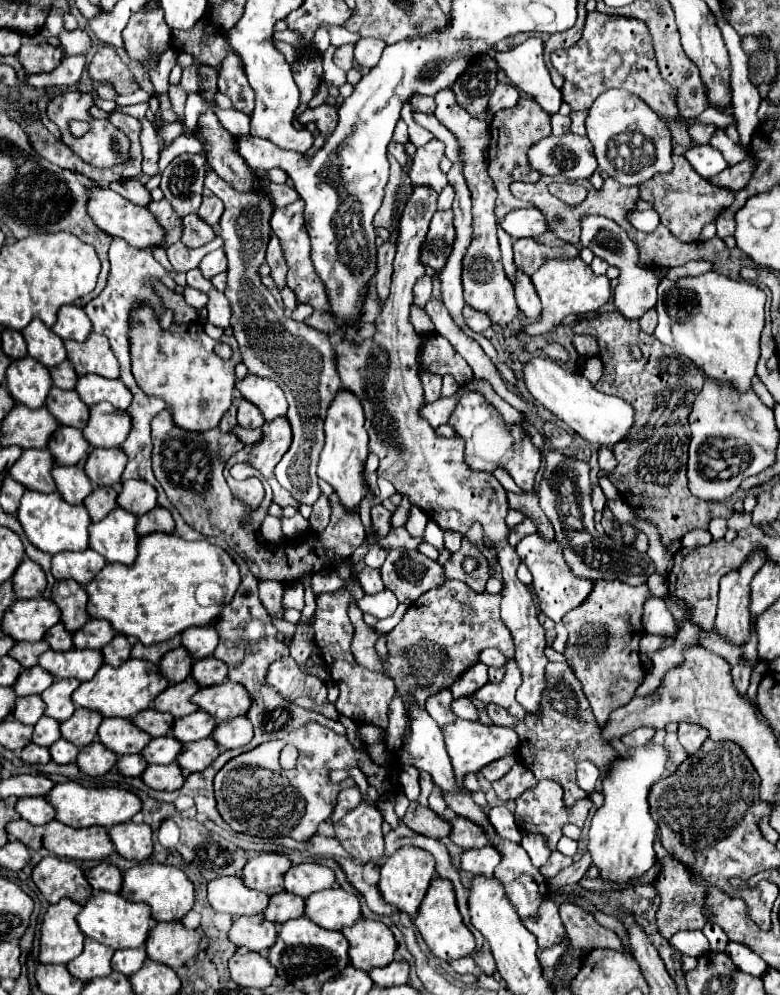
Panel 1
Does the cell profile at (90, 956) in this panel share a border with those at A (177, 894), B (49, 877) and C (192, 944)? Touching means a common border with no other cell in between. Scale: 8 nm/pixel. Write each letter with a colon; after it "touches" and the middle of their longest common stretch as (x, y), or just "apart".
A: apart
B: apart
C: apart

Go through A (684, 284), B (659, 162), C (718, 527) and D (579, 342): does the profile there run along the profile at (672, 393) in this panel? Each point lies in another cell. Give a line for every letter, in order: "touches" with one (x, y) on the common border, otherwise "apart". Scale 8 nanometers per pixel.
A: touches (697, 368)
B: apart
C: touches (716, 517)
D: touches (593, 337)

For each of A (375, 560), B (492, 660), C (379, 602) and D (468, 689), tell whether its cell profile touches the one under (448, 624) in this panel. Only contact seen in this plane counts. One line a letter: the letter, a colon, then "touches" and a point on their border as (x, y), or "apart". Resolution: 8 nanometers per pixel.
A: apart
B: touches (492, 647)
C: touches (359, 607)
D: touches (463, 674)

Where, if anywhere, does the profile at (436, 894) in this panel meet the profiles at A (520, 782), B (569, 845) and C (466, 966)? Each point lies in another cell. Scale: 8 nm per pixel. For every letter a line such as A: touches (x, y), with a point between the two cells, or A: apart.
A: apart
B: apart
C: touches (460, 957)

